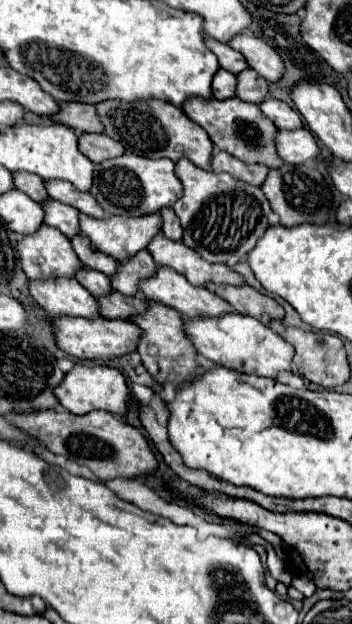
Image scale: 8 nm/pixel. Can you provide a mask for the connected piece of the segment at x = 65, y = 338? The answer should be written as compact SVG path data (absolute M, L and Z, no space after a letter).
M48 318L54 328L54 340L58 348L62 348L66 354L76 358L116 358L130 354L138 348L140 330L132 322L120 322L120 320L108 320L108 318Z

